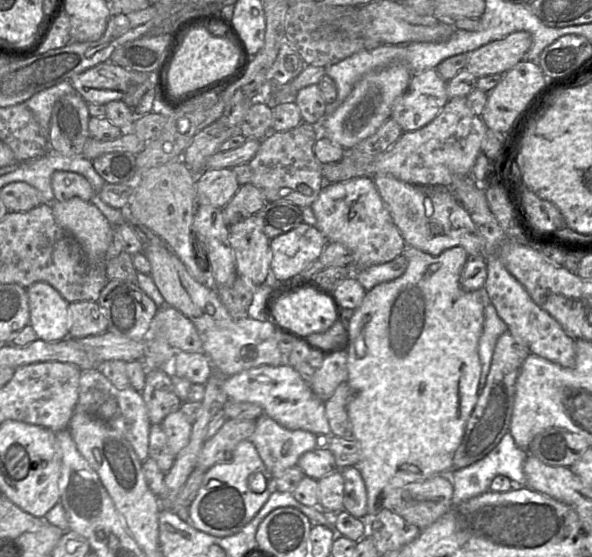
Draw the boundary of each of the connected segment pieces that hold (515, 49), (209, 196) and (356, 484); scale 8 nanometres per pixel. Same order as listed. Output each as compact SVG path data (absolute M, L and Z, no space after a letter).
M513 32L468 53L465 69L477 78L491 74L504 74L526 59L526 53L532 42L533 38L529 32Z
M231 168L205 169L196 175L196 206L211 205L223 209L239 188Z
M357 467L339 469L344 478L343 508L359 519L367 519L367 491Z

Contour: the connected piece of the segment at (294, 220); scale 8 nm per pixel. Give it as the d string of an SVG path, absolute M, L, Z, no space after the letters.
M286 200L268 202L255 215L269 239L286 233L303 222L301 208Z

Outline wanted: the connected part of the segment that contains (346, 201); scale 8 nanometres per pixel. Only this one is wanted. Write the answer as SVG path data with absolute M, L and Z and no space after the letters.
M361 176L325 183L311 207L317 220L316 227L326 240L341 243L351 251L353 270L389 262L403 255L407 247L372 177Z

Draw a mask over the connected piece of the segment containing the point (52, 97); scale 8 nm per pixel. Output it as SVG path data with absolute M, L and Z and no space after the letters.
M65 80L60 84L36 93L24 102L34 115L43 132L48 133L48 139L53 107L58 99L70 93L77 92L74 90L69 80Z

